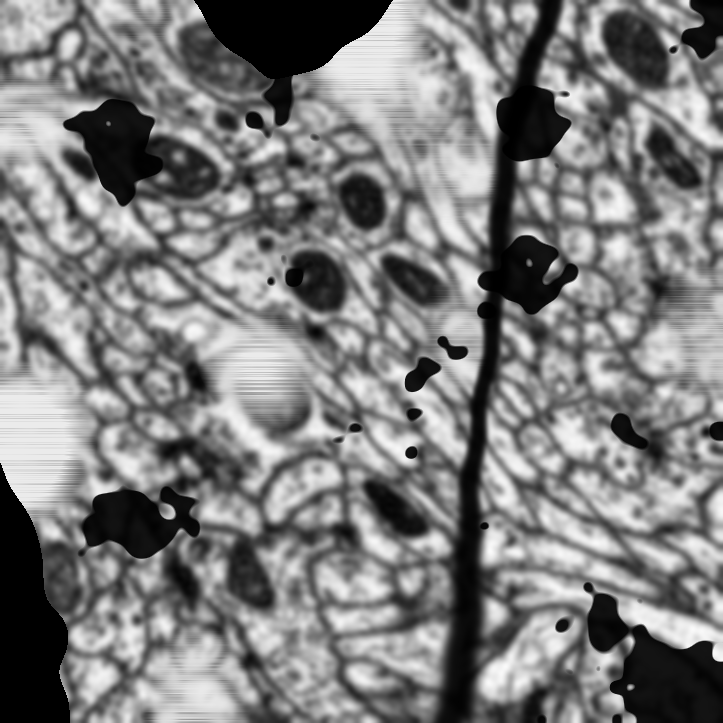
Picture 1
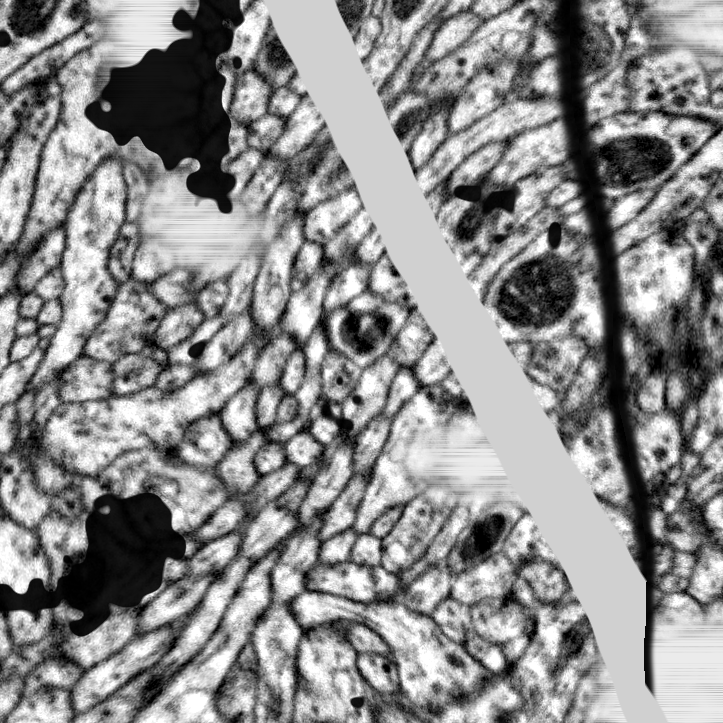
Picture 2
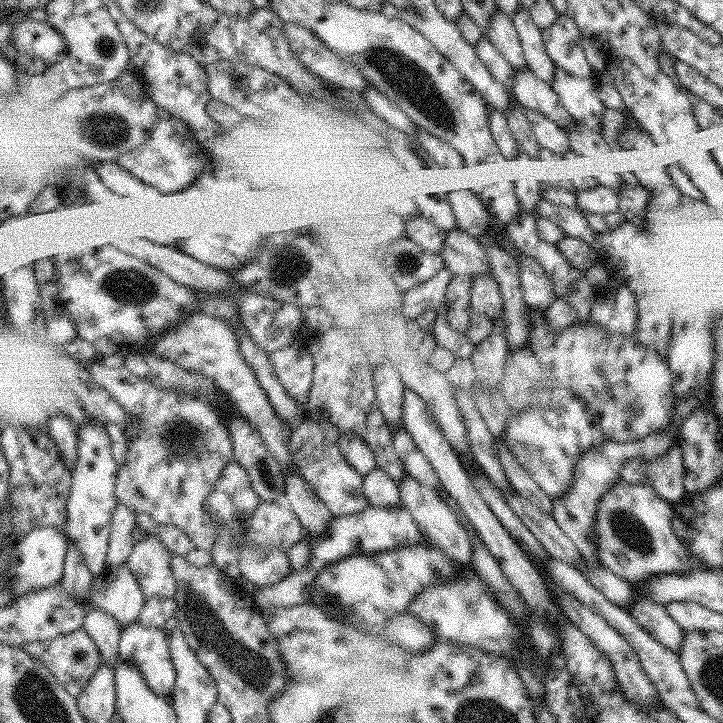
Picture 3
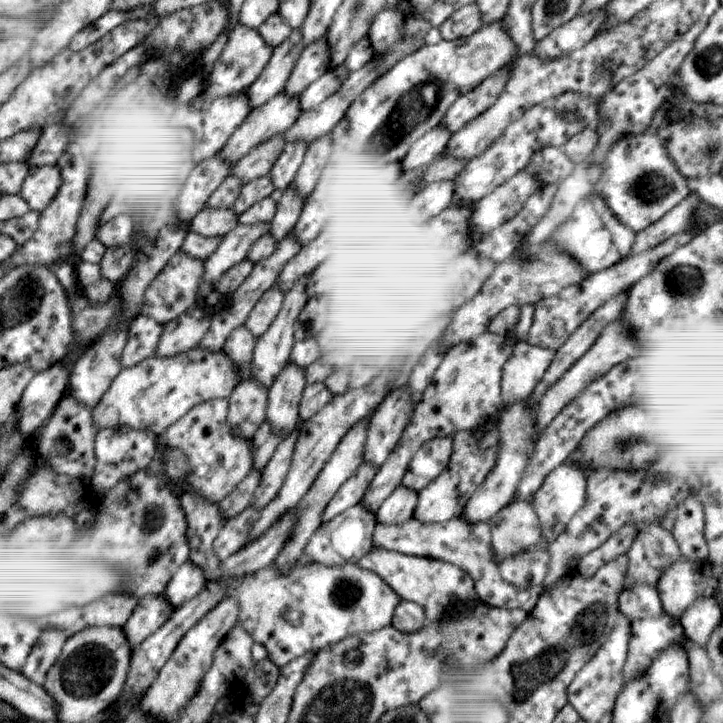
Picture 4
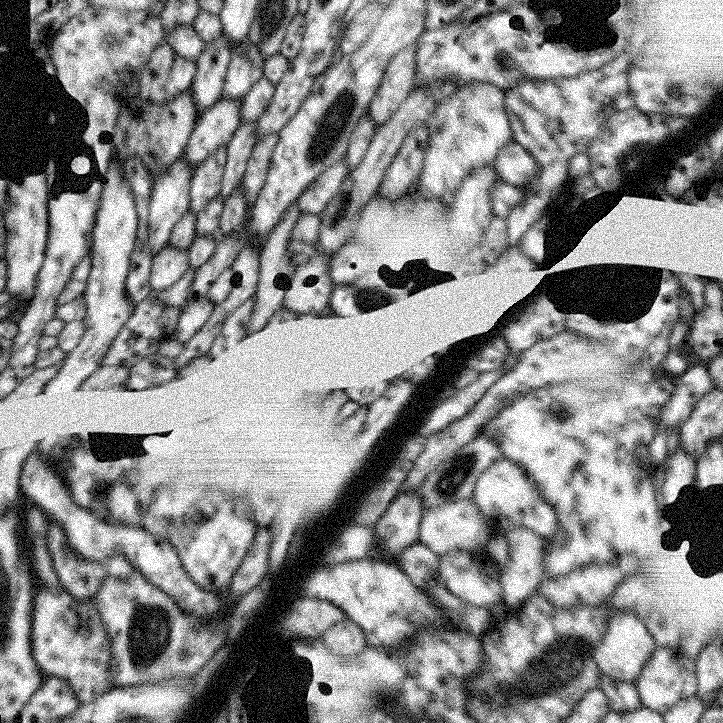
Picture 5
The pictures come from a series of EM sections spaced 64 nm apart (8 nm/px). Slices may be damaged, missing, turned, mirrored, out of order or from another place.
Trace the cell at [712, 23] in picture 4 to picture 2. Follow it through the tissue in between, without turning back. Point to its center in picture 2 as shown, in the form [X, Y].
[668, 83]

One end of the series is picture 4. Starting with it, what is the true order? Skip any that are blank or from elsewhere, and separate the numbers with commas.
4, 3, 5, 2, 1

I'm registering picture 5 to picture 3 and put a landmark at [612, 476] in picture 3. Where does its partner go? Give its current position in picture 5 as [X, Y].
[140, 570]

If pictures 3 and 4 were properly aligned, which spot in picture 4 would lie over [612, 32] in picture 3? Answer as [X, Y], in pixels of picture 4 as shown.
[185, 40]

